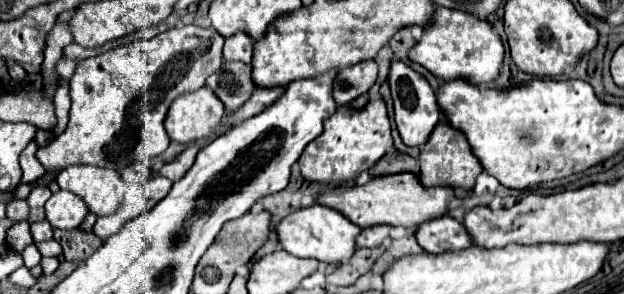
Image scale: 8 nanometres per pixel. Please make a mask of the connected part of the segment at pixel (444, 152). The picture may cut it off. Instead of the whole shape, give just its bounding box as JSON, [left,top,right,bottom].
[419,121,483,191]

